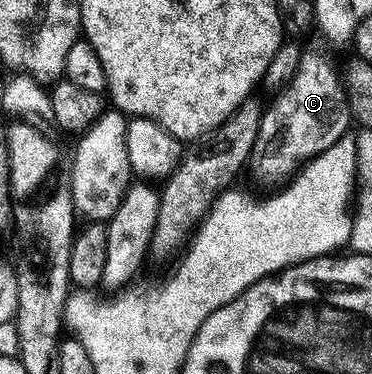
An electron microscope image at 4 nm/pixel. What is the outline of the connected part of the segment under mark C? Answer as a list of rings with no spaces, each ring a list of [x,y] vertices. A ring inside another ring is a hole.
[[[303,53],[298,59],[296,72],[290,75],[290,81],[282,87],[274,106],[266,106],[262,115],[262,123],[258,129],[258,139],[250,153],[248,174],[258,186],[263,186],[266,192],[281,188],[291,181],[292,175],[303,164],[315,158],[320,152],[332,148],[336,140],[347,137],[352,117],[347,106],[346,91],[340,83],[339,75],[330,68],[318,54]]]

